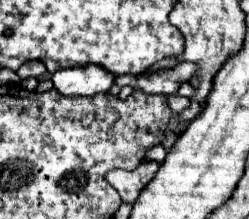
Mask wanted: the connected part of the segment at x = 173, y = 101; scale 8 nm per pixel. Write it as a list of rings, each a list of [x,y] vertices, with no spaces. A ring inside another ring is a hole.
[[[178,94],[168,96],[168,98],[166,98],[166,102],[168,102],[168,106],[172,108],[172,112],[176,112],[176,114],[180,114],[180,112],[182,112],[184,108],[188,108],[188,104],[190,104],[190,100],[188,100],[188,98],[178,96]]]

